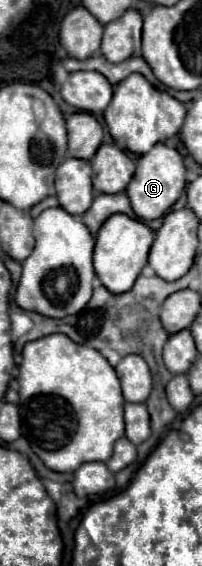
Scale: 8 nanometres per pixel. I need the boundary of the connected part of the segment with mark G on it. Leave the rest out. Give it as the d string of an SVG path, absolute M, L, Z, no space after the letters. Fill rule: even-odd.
M156 144L148 154L140 156L136 172L126 188L126 194L138 218L154 220L170 210L170 206L180 198L184 186L186 186L186 168L182 156L174 148L168 148L166 144Z

